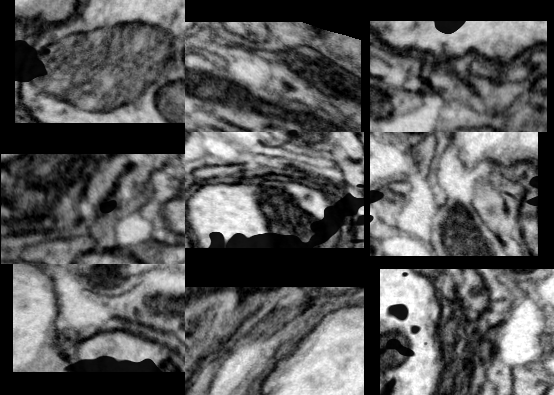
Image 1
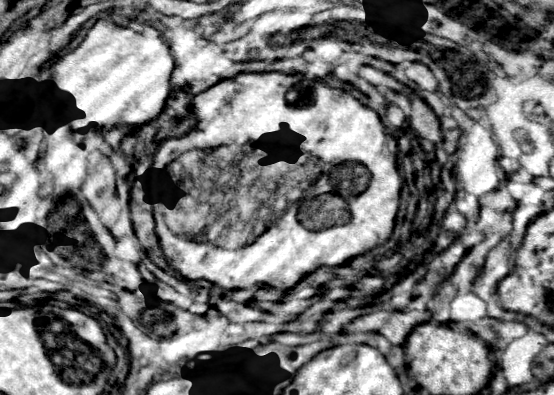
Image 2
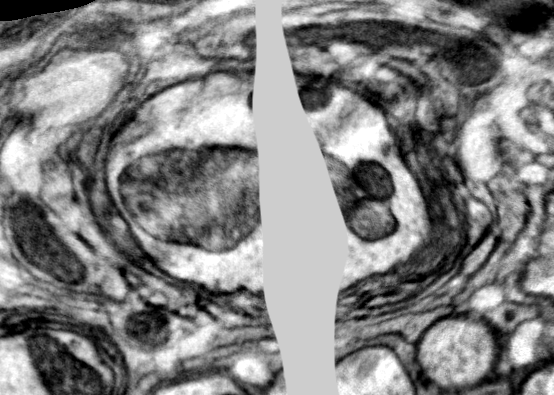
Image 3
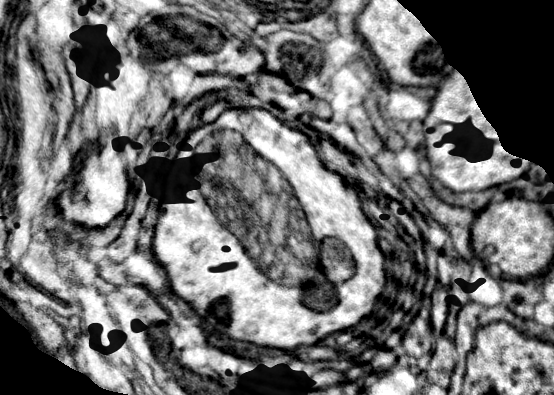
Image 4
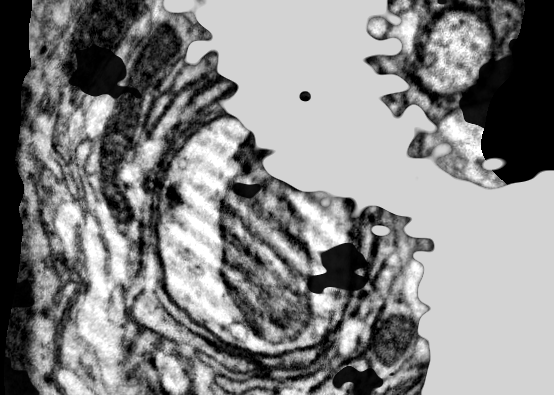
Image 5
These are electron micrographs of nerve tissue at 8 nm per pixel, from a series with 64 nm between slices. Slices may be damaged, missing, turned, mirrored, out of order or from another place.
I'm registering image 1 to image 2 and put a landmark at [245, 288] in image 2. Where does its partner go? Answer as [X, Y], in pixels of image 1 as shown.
[458, 58]

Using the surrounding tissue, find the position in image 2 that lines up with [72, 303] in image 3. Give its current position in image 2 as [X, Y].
[85, 288]

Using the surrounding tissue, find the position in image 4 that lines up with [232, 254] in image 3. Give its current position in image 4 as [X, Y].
[295, 182]

